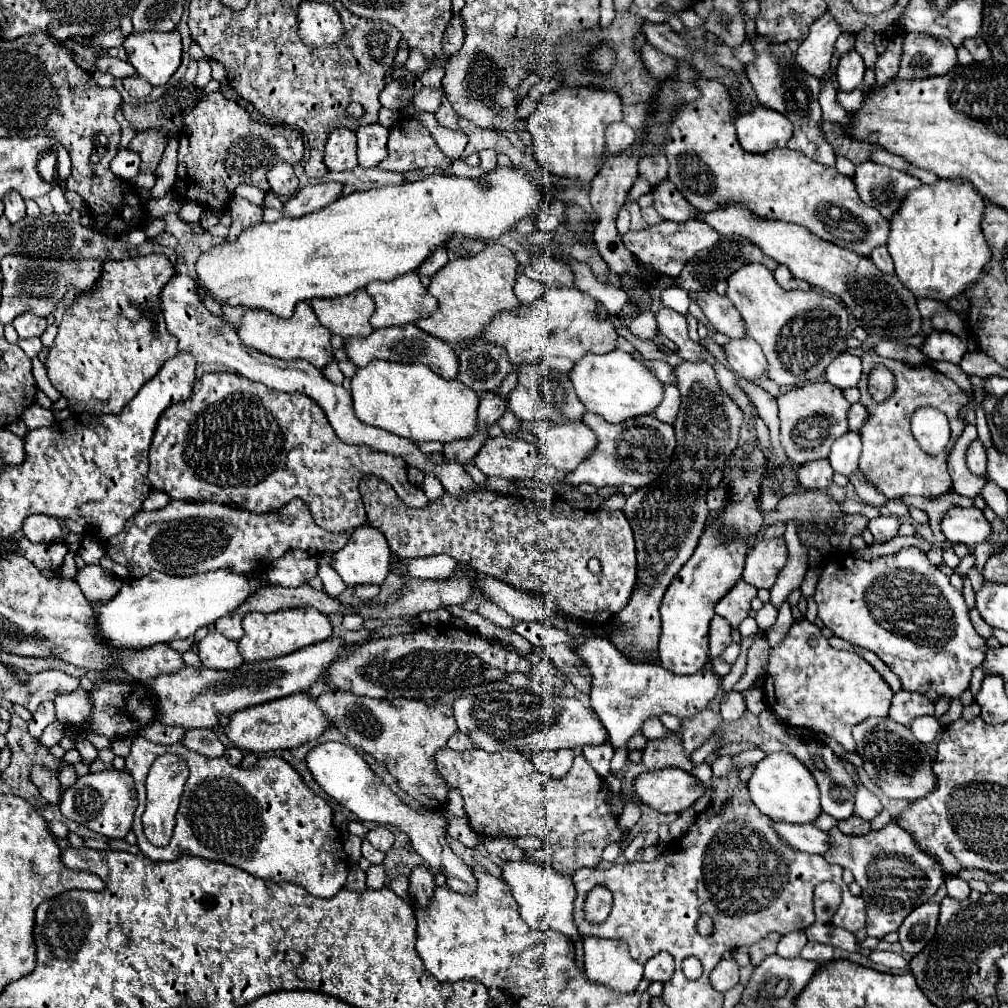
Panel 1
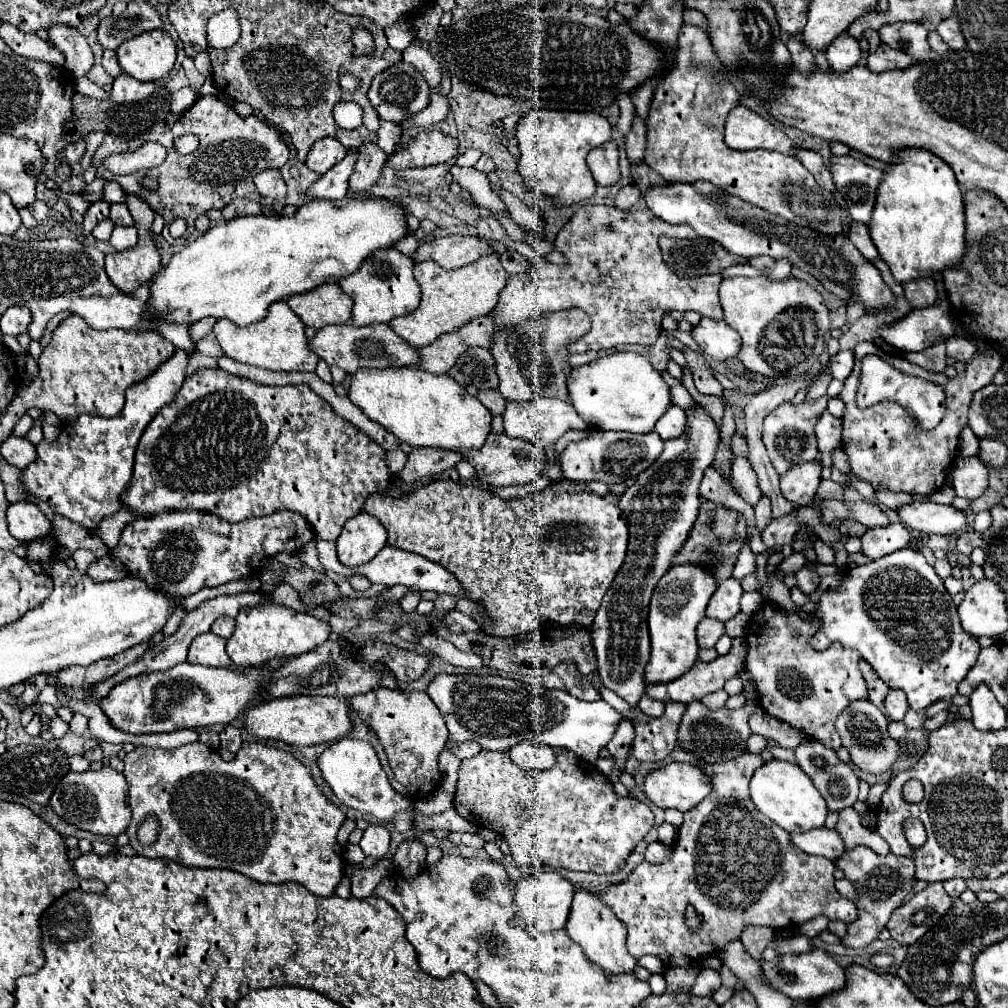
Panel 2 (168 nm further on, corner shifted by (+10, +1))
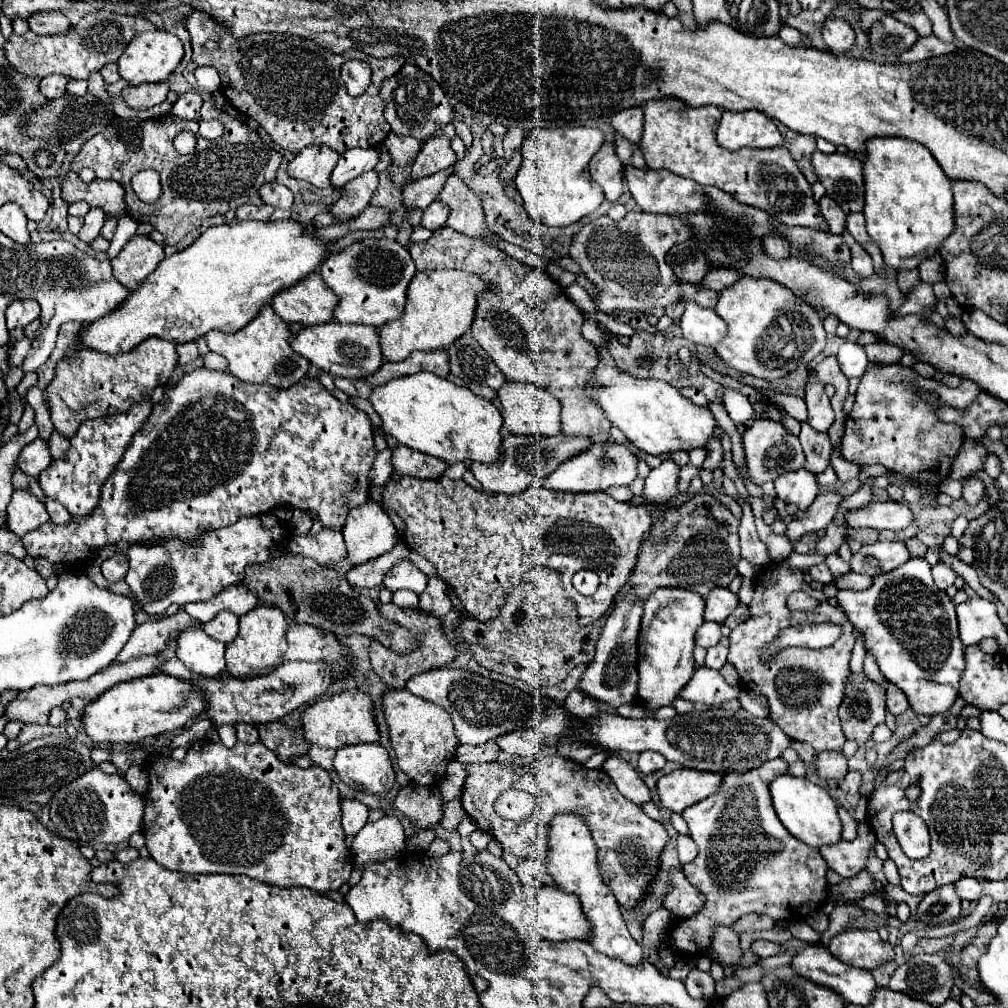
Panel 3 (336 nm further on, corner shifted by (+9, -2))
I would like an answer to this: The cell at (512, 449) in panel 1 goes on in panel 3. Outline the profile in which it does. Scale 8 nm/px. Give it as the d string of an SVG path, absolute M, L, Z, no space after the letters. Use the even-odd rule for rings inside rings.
M557 433L553 437L513 437L507 435L503 439L499 461L493 465L483 463L471 463L471 473L481 483L483 491L487 493L521 493L527 487L543 487L545 477L553 473L563 461L569 457L575 457L575 453L581 453L591 447L589 437L577 437L567 433Z

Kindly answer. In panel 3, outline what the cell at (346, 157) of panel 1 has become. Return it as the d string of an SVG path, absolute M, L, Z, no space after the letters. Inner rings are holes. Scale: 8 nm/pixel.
M311 145L287 163L287 173L299 181L311 183L313 187L329 187L331 173L337 165L339 155L327 145Z

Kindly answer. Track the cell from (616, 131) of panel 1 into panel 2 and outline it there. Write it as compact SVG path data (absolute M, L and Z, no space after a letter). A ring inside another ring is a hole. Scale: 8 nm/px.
M610 140L610 142L604 142L604 146L590 150L588 166L590 166L594 180L598 184L610 186L610 184L618 182L620 168L618 168L618 146L616 146L616 142Z

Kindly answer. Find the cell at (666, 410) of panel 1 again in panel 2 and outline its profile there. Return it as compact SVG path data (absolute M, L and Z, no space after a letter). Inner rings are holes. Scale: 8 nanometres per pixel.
M672 404L662 414L662 418L656 422L656 432L662 436L662 440L678 438L684 432L684 426L686 426L686 414L684 414L684 410L680 406Z

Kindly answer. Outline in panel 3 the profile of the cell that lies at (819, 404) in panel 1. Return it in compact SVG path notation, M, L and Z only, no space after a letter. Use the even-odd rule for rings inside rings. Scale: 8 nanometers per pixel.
M761 419L755 421L743 433L743 449L745 449L747 479L755 485L761 485L765 481L775 481L783 473L791 473L791 471L801 469L805 463L799 437L787 433L779 421L761 421Z

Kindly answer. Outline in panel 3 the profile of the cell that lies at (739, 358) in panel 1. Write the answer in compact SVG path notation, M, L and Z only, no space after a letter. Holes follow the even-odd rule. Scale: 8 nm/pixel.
M685 303L685 311L679 319L679 327L685 339L703 345L717 345L727 335L727 325L717 317L713 309Z

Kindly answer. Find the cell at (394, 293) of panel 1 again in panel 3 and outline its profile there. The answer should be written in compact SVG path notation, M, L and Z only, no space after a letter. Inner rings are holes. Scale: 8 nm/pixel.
M367 237L339 253L331 253L319 271L339 299L333 315L335 321L381 327L383 323L401 317L405 309L405 293L417 269L409 251L395 239Z

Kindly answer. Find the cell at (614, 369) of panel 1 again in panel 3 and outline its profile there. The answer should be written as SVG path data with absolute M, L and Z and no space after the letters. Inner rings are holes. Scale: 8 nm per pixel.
M597 367L595 381L589 385L587 393L599 403L605 417L619 427L625 437L649 455L669 455L675 451L691 451L697 447L707 447L709 439L715 435L715 417L707 407L695 405L685 399L679 389L657 379L631 377L617 367Z

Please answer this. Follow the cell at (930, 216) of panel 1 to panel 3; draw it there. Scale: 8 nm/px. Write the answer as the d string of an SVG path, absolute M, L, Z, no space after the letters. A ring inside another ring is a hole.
M871 137L865 143L865 219L867 219L867 233L879 245L885 263L895 269L913 269L917 261L923 257L933 255L935 247L941 245L945 237L953 233L953 191L951 181L945 177L943 169L935 161L935 157L923 145L917 145L909 139L891 139L891 137Z

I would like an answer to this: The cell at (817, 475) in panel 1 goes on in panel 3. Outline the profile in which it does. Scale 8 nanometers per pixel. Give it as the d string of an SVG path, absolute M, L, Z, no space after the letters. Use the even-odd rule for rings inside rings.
M805 469L785 473L775 479L775 493L779 499L793 503L801 511L805 511L817 497L817 477L815 473L809 473Z

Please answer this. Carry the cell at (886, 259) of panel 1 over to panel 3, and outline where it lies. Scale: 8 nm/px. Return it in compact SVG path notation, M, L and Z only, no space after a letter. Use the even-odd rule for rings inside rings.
M851 213L851 215L847 215L847 229L855 237L857 243L865 243L869 239L867 229L865 229L865 217L863 217L863 213Z

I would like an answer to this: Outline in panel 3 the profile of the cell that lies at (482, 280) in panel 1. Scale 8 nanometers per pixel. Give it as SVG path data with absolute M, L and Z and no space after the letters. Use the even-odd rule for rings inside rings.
M417 271L407 287L405 311L397 321L377 329L385 361L403 361L413 351L437 351L449 347L457 337L471 329L477 307L477 293L485 291L485 283L473 273L463 271Z

